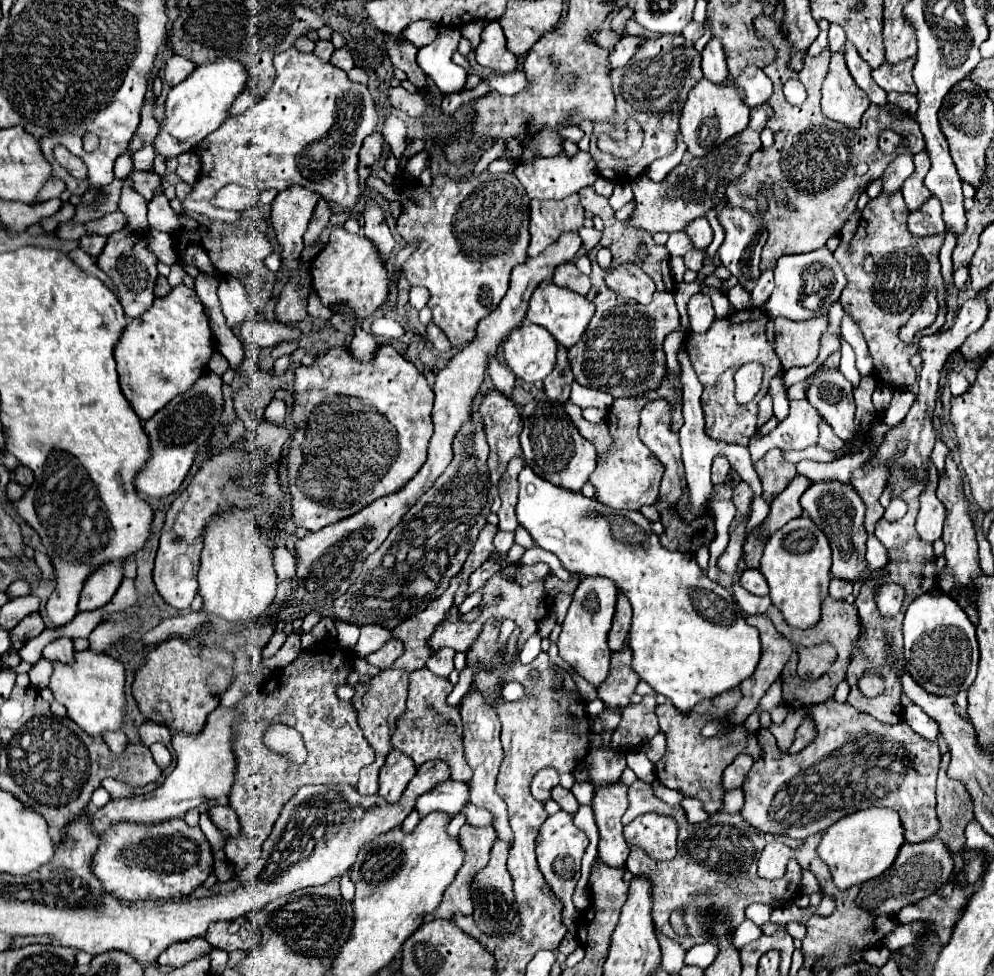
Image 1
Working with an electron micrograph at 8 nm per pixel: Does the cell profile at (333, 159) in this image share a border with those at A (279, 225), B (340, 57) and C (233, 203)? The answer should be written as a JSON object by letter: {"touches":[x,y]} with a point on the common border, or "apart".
{"A":{"touches":[303,187]},"B":{"touches":[338,67]},"C":{"touches":[226,185]}}

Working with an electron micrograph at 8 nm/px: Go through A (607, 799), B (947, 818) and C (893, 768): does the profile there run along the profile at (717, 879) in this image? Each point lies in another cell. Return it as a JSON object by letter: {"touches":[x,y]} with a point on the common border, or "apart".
{"A":{"touches":[626,801]},"B":"apart","C":{"touches":[768,833]}}

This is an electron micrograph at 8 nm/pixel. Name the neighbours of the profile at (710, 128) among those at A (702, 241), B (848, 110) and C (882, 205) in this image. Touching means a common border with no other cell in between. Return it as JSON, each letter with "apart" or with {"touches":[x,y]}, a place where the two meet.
{"A":"apart","B":"apart","C":"apart"}

